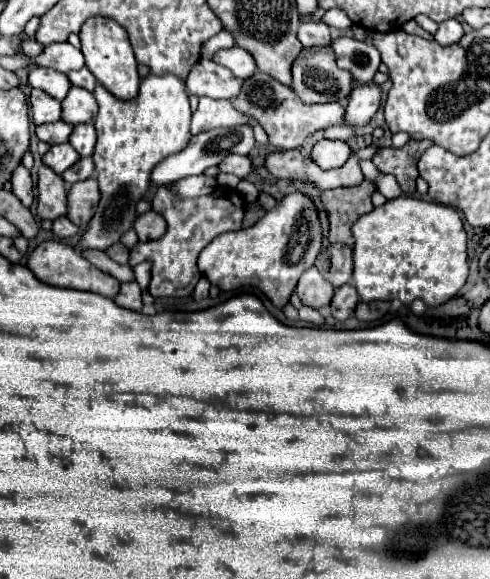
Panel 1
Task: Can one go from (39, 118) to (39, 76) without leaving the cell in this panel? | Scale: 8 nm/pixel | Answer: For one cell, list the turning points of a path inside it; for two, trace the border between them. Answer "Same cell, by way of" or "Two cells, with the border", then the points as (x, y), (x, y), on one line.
Two cells, with the border (33, 88), (41, 89), (42, 91), (48, 93), (48, 95), (51, 95), (54, 99), (57, 99), (61, 102)

